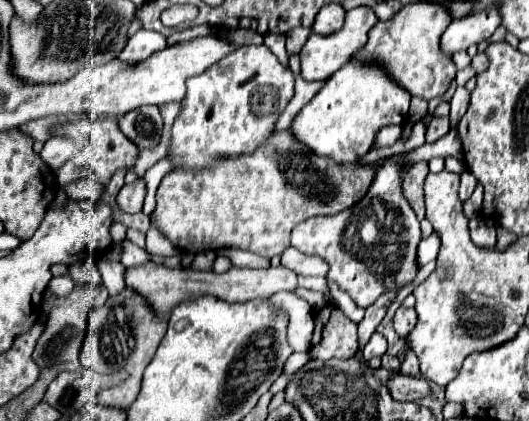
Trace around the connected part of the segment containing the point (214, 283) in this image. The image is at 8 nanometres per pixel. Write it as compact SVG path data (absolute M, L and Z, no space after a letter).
M145 263L137 267L125 269L125 285L133 287L141 297L149 301L149 305L159 313L169 313L177 303L185 299L197 299L201 295L213 295L227 303L243 303L257 297L271 297L279 291L293 291L297 287L297 275L287 267L269 267L269 269L237 269L217 275L213 271L193 271L193 269L169 269L155 263Z

